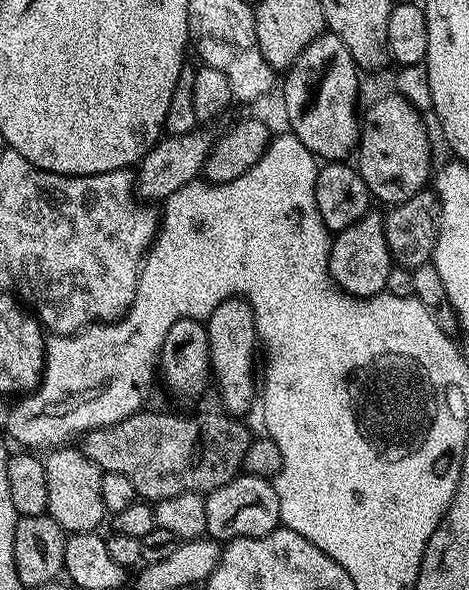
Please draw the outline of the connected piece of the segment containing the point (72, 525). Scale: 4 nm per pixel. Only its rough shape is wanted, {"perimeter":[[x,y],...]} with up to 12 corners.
{"perimeter":[[79,448],[43,458],[47,516],[65,534],[106,520],[102,470]]}

